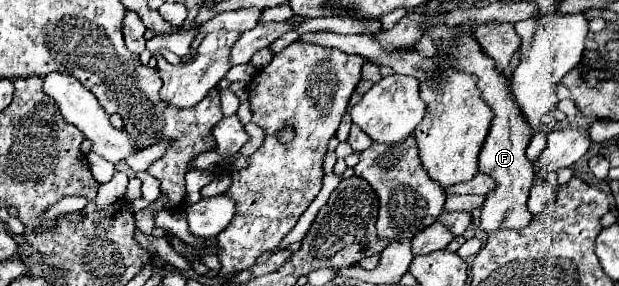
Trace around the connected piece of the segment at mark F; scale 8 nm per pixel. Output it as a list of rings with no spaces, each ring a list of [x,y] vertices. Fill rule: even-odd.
[[[467,33],[459,35],[459,45],[451,47],[453,57],[455,57],[455,67],[459,67],[459,71],[465,73],[473,73],[479,77],[477,81],[477,89],[481,91],[481,99],[493,109],[495,117],[491,121],[491,129],[489,135],[483,143],[483,149],[479,153],[479,171],[493,177],[493,181],[497,183],[497,187],[485,197],[485,203],[481,207],[481,223],[479,227],[485,233],[493,233],[499,229],[523,229],[533,221],[533,215],[527,209],[527,199],[529,199],[529,189],[533,187],[533,165],[531,161],[525,157],[525,149],[527,143],[531,139],[531,127],[525,123],[521,111],[517,109],[515,101],[509,95],[509,79],[503,77],[503,73],[499,73],[493,65],[493,59],[489,59],[479,43],[469,37]]]

